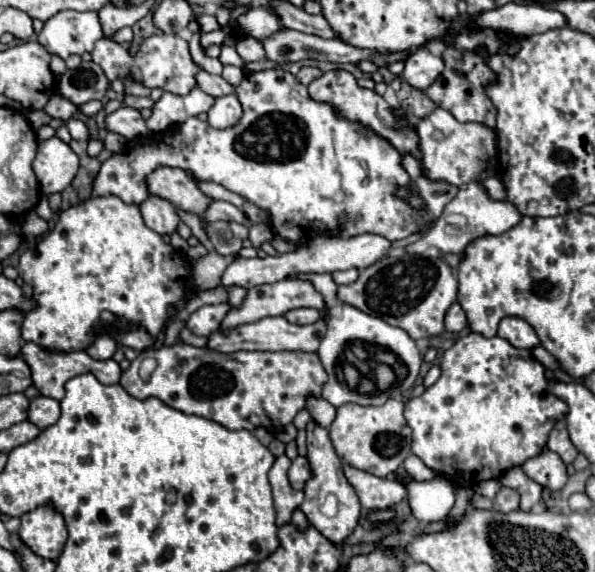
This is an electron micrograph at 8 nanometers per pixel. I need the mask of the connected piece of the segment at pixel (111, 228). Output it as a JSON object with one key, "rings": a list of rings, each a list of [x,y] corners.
{"rings":[[[108,195],[108,197],[92,197],[92,199],[86,199],[78,205],[72,205],[70,209],[62,211],[60,213],[60,219],[54,227],[54,231],[46,233],[36,245],[28,247],[22,257],[20,257],[20,263],[18,263],[18,273],[20,277],[30,283],[34,287],[34,301],[36,301],[36,309],[32,309],[24,321],[22,321],[22,339],[24,341],[32,341],[40,347],[46,347],[50,351],[76,351],[76,349],[86,349],[96,335],[92,335],[92,327],[100,321],[100,313],[102,311],[110,311],[114,315],[118,315],[120,319],[128,321],[128,323],[140,323],[150,335],[158,335],[162,329],[164,329],[164,323],[168,319],[168,305],[176,305],[176,307],[182,307],[182,297],[184,297],[184,283],[190,279],[190,267],[188,261],[180,251],[172,249],[168,243],[164,243],[164,239],[154,233],[152,229],[148,229],[142,221],[142,213],[136,205],[126,205],[122,203],[118,197],[114,195]]]}

